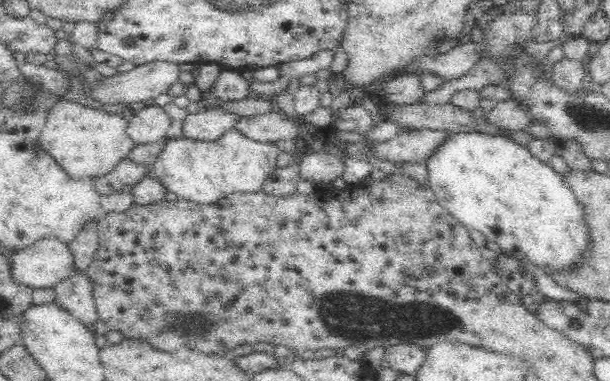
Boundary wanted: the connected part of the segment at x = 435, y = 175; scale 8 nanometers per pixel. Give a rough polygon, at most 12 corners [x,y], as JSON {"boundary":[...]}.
{"boundary":[[504,135],[448,137],[430,189],[540,272],[592,257],[586,206]]}

